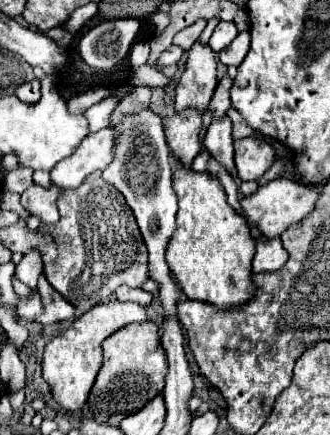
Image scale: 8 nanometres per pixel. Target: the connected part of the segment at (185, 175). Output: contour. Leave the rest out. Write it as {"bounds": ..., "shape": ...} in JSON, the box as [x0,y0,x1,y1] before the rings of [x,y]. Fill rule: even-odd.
{"bounds":[165,164,255,308],"shape":[[[179,164],[173,172],[173,190],[179,198],[177,230],[167,244],[165,258],[181,292],[189,300],[207,300],[211,304],[219,304],[219,308],[247,302],[255,290],[251,282],[255,240],[249,234],[245,218],[227,204],[219,178]]]}

